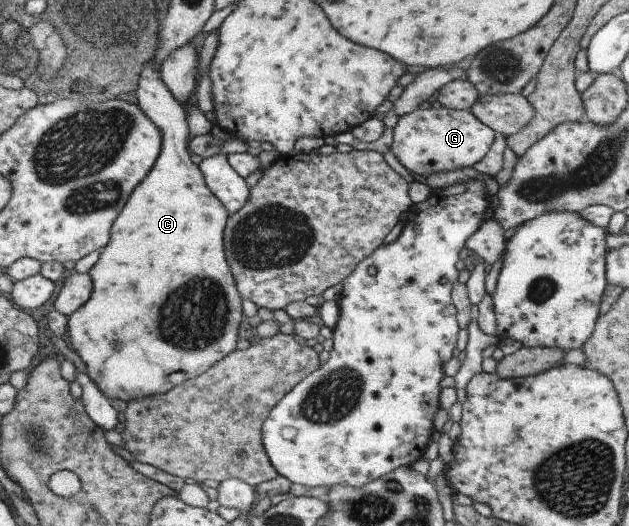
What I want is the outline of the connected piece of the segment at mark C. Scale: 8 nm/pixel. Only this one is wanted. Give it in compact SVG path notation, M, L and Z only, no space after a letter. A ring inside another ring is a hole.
M152 55L148 67L144 67L144 73L142 73L142 79L140 79L140 89L135 95L140 107L144 109L144 113L160 127L164 137L163 151L159 155L159 161L156 162L155 169L136 187L130 201L124 206L124 215L120 215L120 219L116 219L116 227L112 229L112 243L108 245L108 251L102 253L100 261L92 269L91 275L94 283L96 283L96 291L92 293L92 299L87 301L86 305L80 307L74 314L69 315L68 326L71 346L83 360L87 374L96 383L98 389L101 389L102 393L105 393L111 399L120 399L120 401L128 403L134 401L134 399L144 399L144 397L169 392L174 387L186 383L188 379L204 375L216 363L226 359L228 355L237 350L238 340L240 340L238 333L240 333L240 325L242 325L242 319L244 319L245 315L243 312L243 295L240 295L240 290L236 287L236 279L234 279L234 275L230 271L227 247L225 246L225 230L227 229L230 213L228 208L218 199L218 196L214 195L210 187L208 187L201 167L192 161L192 153L188 147L191 135L188 119L186 119L186 110L183 105L180 105L180 101L174 97L174 93L168 89L168 85L164 83L162 67L156 69L154 63L156 63L156 55ZM200 283L202 285L218 285L218 287L224 287L224 289L188 289L188 287L196 287Z

